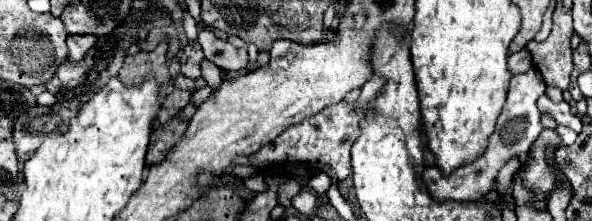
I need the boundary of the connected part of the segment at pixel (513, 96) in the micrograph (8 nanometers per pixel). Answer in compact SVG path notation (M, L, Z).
M529 69L523 75L515 75L511 79L509 85L509 93L507 93L507 101L505 107L497 119L497 127L493 131L493 135L489 137L487 149L481 153L481 157L477 157L473 163L469 165L461 165L457 169L453 169L449 175L441 173L441 169L437 167L429 167L423 173L423 181L427 185L427 189L433 193L433 197L437 197L437 201L445 201L445 199L453 199L453 201L477 201L487 197L497 181L497 175L501 171L501 167L519 155L527 155L533 141L541 135L541 131L545 129L541 123L541 113L535 105L537 97L545 93L545 83L541 81L541 75L537 73L537 69Z

